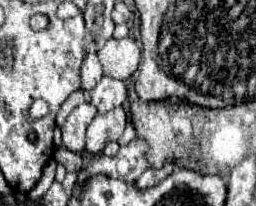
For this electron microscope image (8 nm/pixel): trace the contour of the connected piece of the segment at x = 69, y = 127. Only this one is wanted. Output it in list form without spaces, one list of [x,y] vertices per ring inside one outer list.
[[[84,102],[76,106],[66,122],[62,124],[62,142],[64,148],[72,152],[82,152],[84,150],[84,140],[86,140],[86,128],[94,120],[96,108],[90,102]]]

